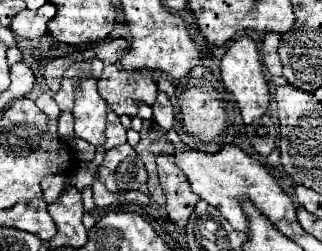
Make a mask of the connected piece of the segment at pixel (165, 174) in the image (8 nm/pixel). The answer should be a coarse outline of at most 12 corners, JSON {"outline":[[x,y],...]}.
{"outline":[[160,155],[158,175],[168,219],[184,227],[200,201],[174,155]]}

